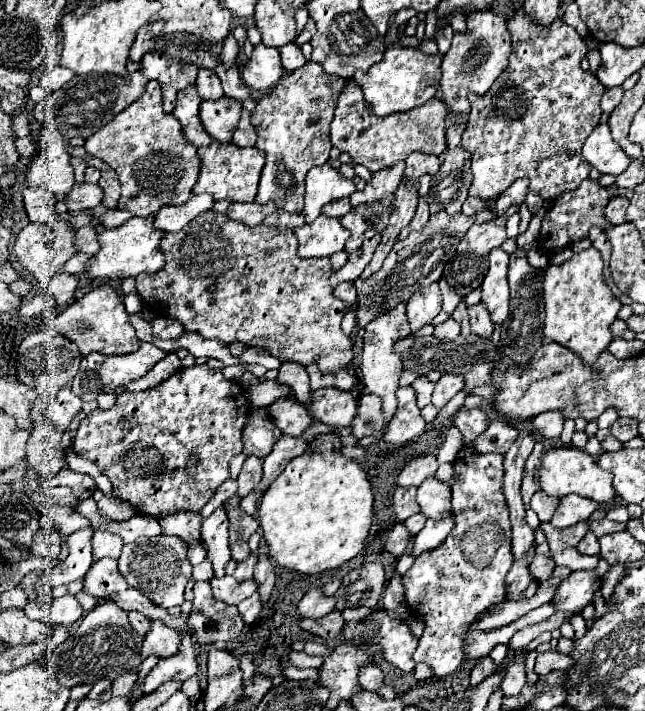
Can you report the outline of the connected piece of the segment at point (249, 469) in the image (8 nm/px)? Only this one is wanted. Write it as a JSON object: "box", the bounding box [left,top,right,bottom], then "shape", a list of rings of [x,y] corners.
{"box":[238,457,262,497],"shape":[[[246,457],[244,467],[238,475],[238,497],[246,497],[250,491],[256,489],[256,485],[262,479],[262,459],[258,457]]]}

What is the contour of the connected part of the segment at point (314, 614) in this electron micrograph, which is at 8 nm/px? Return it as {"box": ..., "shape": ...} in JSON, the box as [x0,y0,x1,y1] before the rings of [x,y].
{"box":[298,589,336,619],"shape":[[[310,589],[298,603],[298,615],[310,619],[324,617],[326,613],[334,611],[334,603],[336,599],[322,595],[322,589]]]}

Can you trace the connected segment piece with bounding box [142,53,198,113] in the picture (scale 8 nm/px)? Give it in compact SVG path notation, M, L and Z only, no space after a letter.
M146 53L142 57L142 73L148 79L156 79L162 89L162 107L166 113L172 113L176 103L176 93L196 83L198 67L180 65L174 59L168 59L160 53Z

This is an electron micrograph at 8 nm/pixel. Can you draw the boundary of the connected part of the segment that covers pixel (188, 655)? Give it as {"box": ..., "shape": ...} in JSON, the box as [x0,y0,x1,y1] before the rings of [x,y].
{"box":[142,631,198,695],"shape":[[[178,631],[178,633],[182,633],[182,647],[178,649],[178,655],[172,655],[170,659],[160,659],[156,663],[156,667],[148,673],[148,677],[142,685],[144,695],[152,693],[166,681],[186,681],[188,677],[192,677],[196,673],[198,663],[196,663],[194,643],[188,633],[184,633],[184,631]]]}

